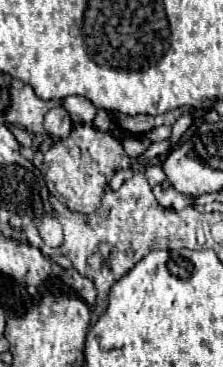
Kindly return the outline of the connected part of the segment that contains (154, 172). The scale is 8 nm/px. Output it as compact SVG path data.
M160 164L146 166L144 174L146 174L146 178L148 178L150 186L156 186L156 184L160 184L160 182L164 182L164 180L166 180L166 174L162 174L162 166L160 166Z

